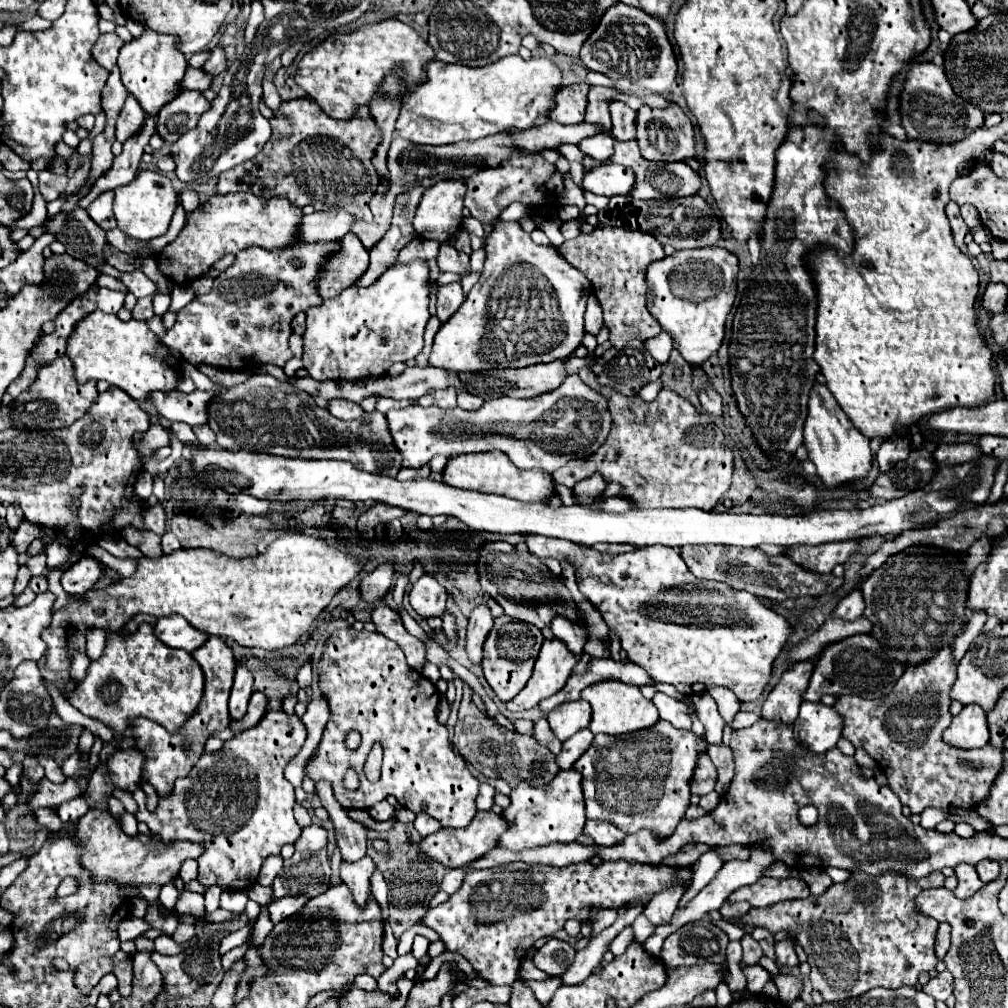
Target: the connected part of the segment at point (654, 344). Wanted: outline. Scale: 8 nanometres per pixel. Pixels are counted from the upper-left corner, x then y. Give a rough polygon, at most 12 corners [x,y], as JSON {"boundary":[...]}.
{"boundary":[[662,331],[654,341],[644,343],[658,359],[666,363],[673,350],[672,337]]}

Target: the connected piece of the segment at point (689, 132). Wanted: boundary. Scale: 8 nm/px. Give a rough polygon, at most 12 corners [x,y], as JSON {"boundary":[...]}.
{"boundary":[[678,107],[638,111],[648,161],[696,157],[692,119]]}

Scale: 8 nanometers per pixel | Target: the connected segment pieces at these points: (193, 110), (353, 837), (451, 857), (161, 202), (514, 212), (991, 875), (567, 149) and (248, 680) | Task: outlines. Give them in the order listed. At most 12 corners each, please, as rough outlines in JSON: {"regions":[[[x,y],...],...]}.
{"regions":[[[182,91],[158,115],[158,133],[174,143],[210,109],[200,91]],[[328,781],[316,795],[334,821],[342,859],[350,863],[366,855],[368,829],[338,805]],[[494,811],[464,829],[440,829],[420,847],[430,859],[466,867],[508,829]],[[142,171],[118,187],[118,227],[140,241],[168,231],[178,195]],[[512,203],[498,219],[518,221],[530,213],[520,203]],[[980,861],[976,865],[982,883],[1000,875],[996,861]],[[562,145],[560,153],[568,161],[584,161],[584,151],[576,145]],[[238,665],[230,693],[230,717],[240,721],[254,693],[252,673]]]}

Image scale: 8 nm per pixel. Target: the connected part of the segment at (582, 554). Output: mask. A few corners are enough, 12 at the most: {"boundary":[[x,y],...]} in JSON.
{"boundary":[[528,535],[570,559],[628,659],[682,695],[756,701],[792,627],[690,609],[678,551],[622,555]]}

